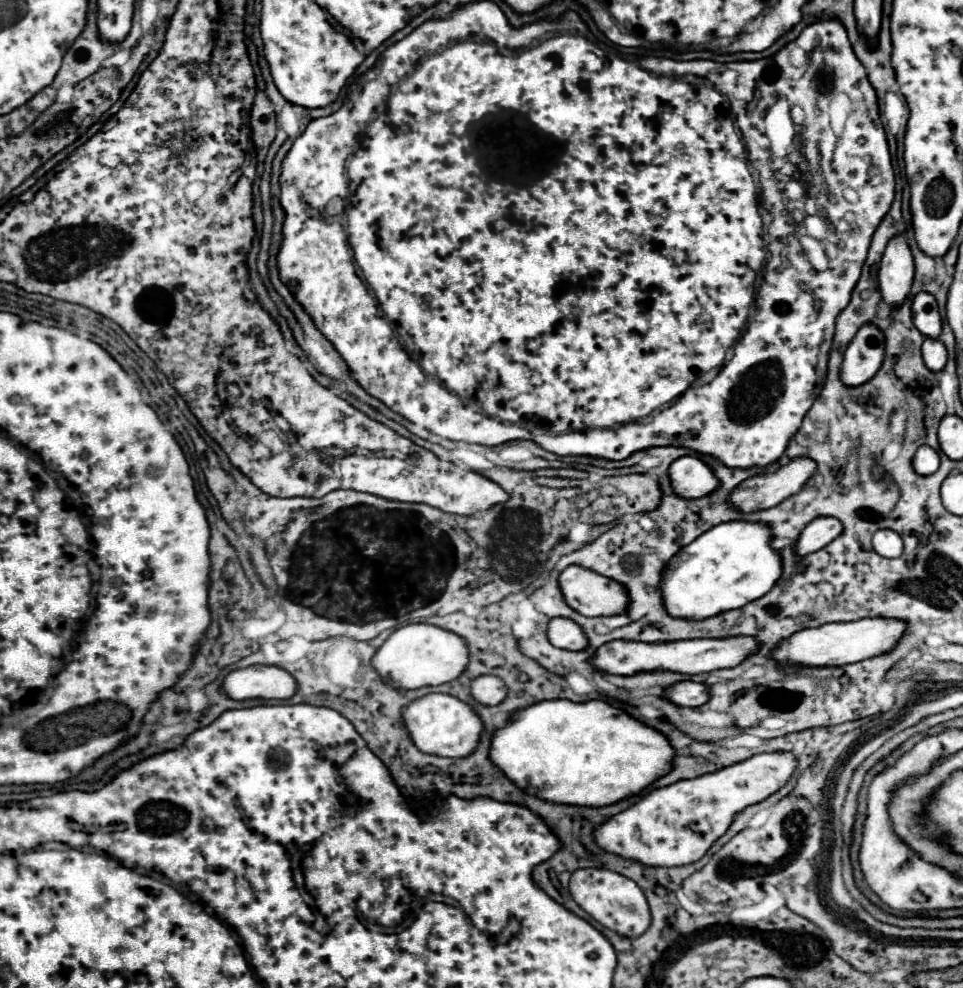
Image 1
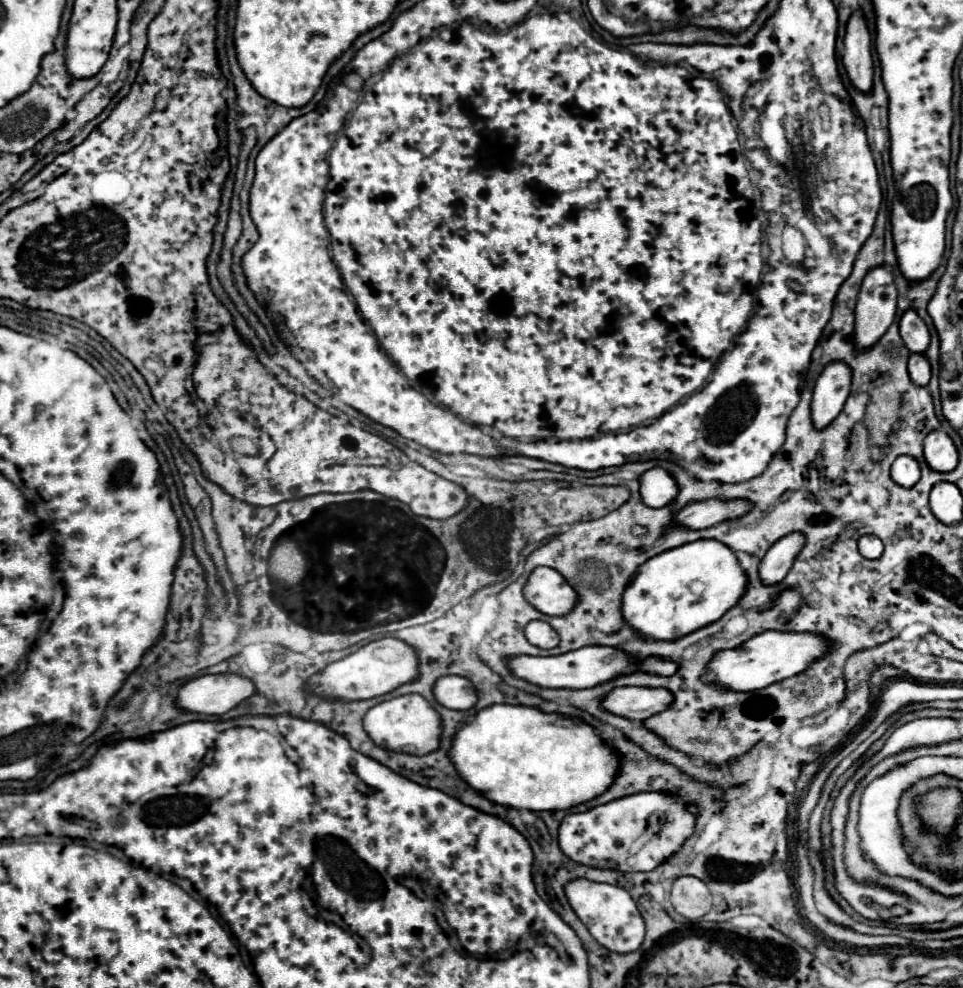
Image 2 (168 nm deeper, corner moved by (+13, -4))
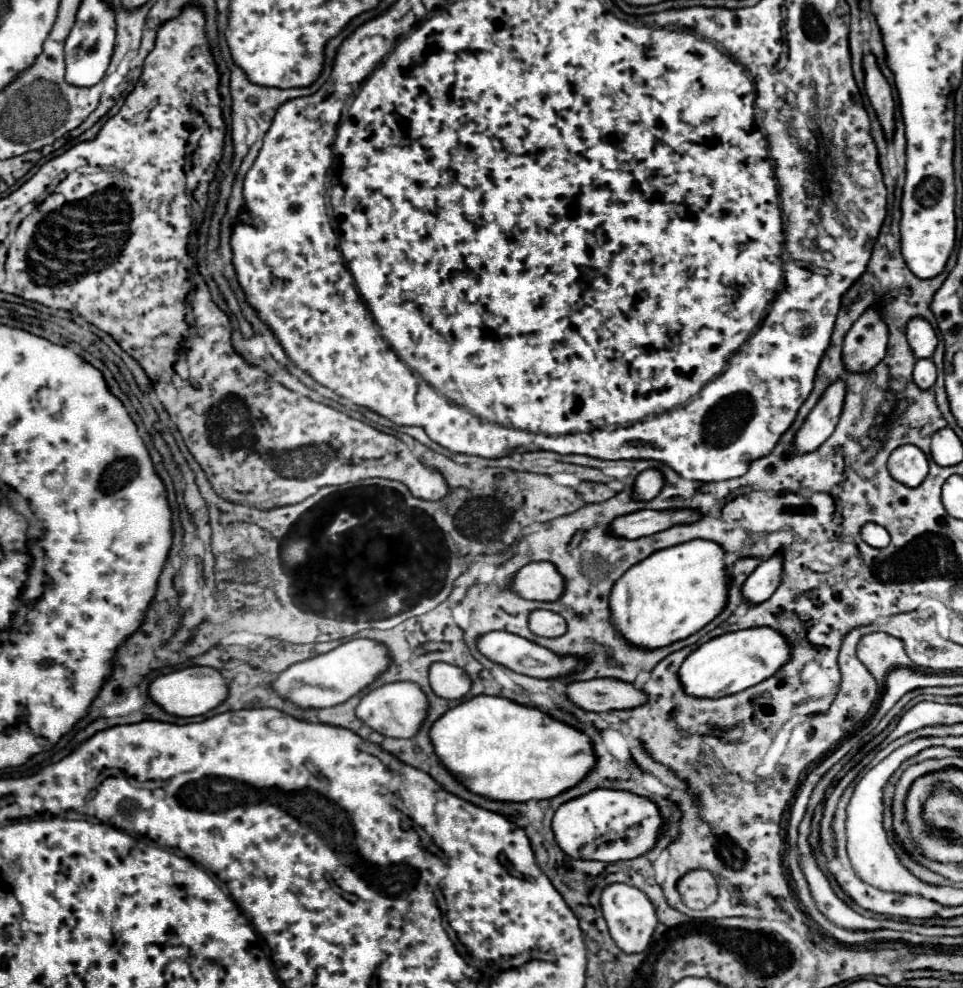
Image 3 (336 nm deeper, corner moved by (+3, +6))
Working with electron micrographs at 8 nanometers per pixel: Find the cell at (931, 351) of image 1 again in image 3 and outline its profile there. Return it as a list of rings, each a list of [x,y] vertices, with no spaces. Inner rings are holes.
[[[919,359],[915,363],[915,369],[913,369],[915,385],[919,385],[919,389],[931,389],[935,385],[935,379],[937,379],[937,369],[935,369],[933,361],[931,359]]]

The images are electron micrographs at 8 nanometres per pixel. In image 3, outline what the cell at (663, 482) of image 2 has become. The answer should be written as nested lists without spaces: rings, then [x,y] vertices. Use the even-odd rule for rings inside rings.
[[[647,469],[637,475],[631,497],[635,501],[651,501],[663,487],[663,475],[657,469]]]

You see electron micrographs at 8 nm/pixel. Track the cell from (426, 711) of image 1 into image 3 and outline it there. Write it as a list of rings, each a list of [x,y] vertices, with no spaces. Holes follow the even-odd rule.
[[[387,683],[361,697],[355,715],[385,737],[413,737],[427,713],[427,697],[415,683]]]

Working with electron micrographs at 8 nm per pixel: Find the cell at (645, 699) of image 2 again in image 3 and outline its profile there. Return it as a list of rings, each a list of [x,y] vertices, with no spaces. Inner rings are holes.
[[[615,679],[571,681],[565,685],[565,695],[577,707],[597,713],[613,709],[633,709],[647,703],[647,695],[639,687]]]

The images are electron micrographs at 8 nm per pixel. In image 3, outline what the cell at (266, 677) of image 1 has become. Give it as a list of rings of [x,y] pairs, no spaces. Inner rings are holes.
[[[185,667],[177,669],[165,675],[157,675],[147,689],[149,697],[155,705],[159,705],[165,713],[175,717],[197,717],[211,709],[215,709],[219,703],[227,697],[227,683],[223,681],[221,673],[211,667]]]

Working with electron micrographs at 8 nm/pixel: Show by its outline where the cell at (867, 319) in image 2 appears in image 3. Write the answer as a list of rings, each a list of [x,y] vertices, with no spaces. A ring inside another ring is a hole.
[[[877,307],[867,309],[843,341],[843,363],[851,373],[871,371],[887,351],[887,325]]]

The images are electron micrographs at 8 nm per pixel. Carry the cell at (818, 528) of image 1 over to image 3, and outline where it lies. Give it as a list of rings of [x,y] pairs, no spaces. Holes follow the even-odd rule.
[[[773,555],[767,561],[759,563],[759,567],[745,579],[741,587],[747,605],[753,607],[767,601],[781,583],[781,571],[781,555]]]

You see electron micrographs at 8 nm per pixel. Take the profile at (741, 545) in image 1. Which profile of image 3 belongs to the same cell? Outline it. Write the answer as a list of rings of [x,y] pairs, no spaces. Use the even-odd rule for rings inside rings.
[[[703,539],[655,551],[615,581],[609,595],[613,627],[629,645],[639,649],[659,649],[697,633],[727,605],[723,559],[723,549]]]

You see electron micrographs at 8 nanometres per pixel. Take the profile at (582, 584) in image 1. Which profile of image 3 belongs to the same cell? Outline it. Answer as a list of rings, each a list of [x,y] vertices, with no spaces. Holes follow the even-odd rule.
[[[547,561],[527,563],[513,575],[509,589],[523,599],[557,601],[563,593],[563,577],[555,569],[555,565]]]

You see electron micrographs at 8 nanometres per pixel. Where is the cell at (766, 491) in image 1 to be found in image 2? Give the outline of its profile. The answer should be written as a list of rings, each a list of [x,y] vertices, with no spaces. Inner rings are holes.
[[[703,499],[693,501],[677,513],[675,521],[689,529],[707,529],[727,519],[737,519],[753,509],[749,499]]]

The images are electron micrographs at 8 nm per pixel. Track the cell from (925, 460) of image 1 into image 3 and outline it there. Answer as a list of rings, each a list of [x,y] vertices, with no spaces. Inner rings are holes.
[[[901,445],[889,455],[887,471],[895,481],[917,487],[927,477],[927,457],[915,445]]]

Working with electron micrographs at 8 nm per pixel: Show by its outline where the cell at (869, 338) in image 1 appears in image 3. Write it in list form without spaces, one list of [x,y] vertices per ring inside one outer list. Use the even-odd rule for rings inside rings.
[[[835,381],[829,385],[825,395],[819,399],[819,403],[813,407],[813,411],[807,415],[805,423],[793,437],[793,451],[795,453],[811,453],[823,445],[835,431],[835,425],[839,423],[841,409],[845,399],[845,383]]]

